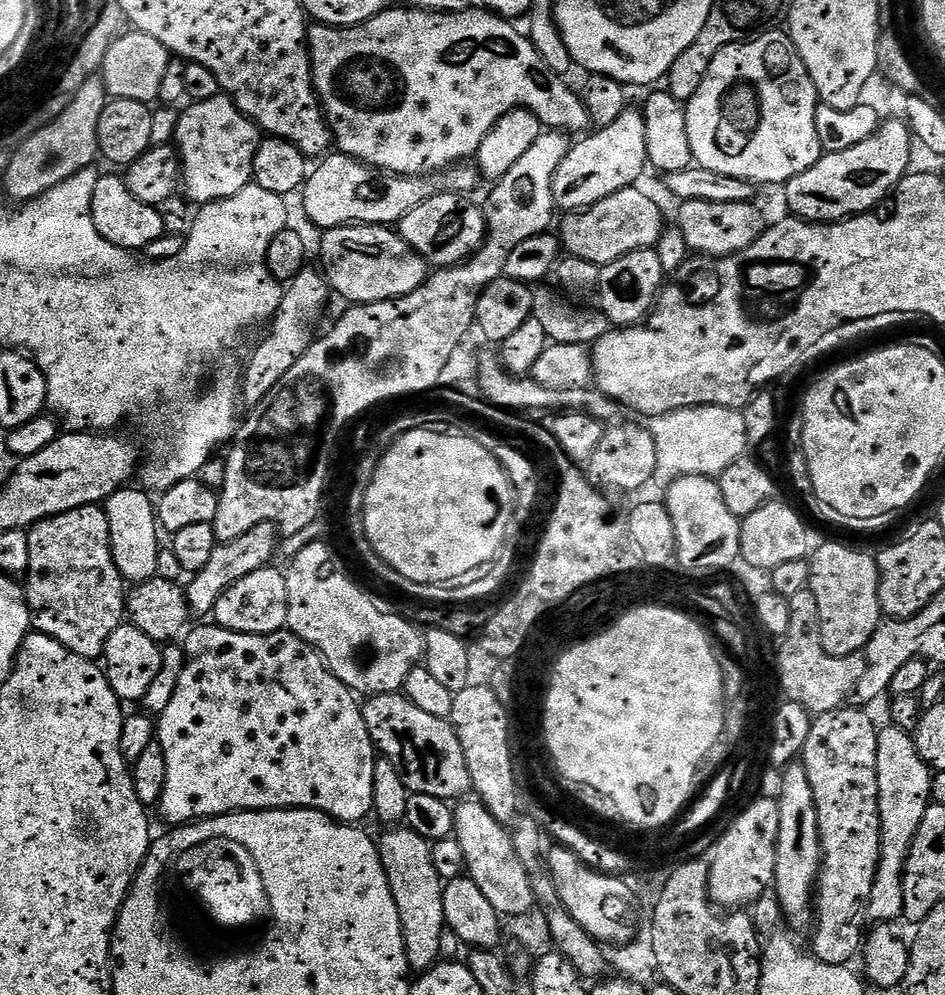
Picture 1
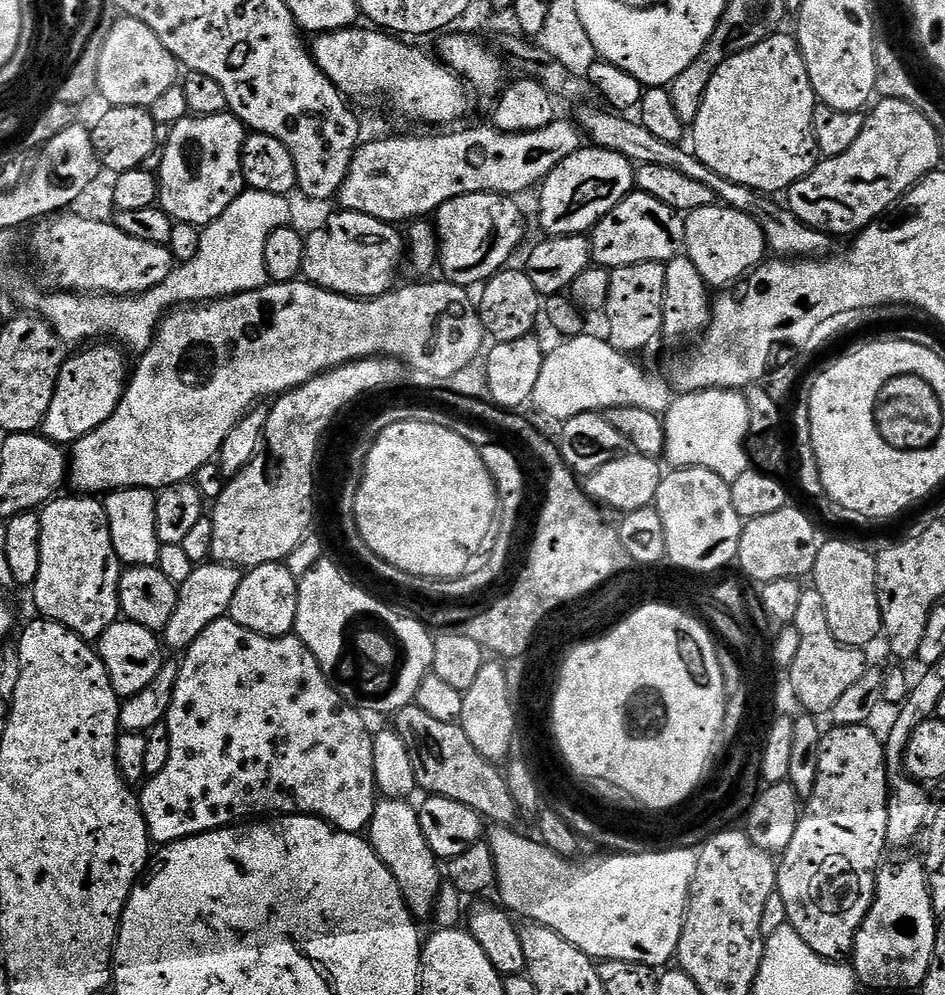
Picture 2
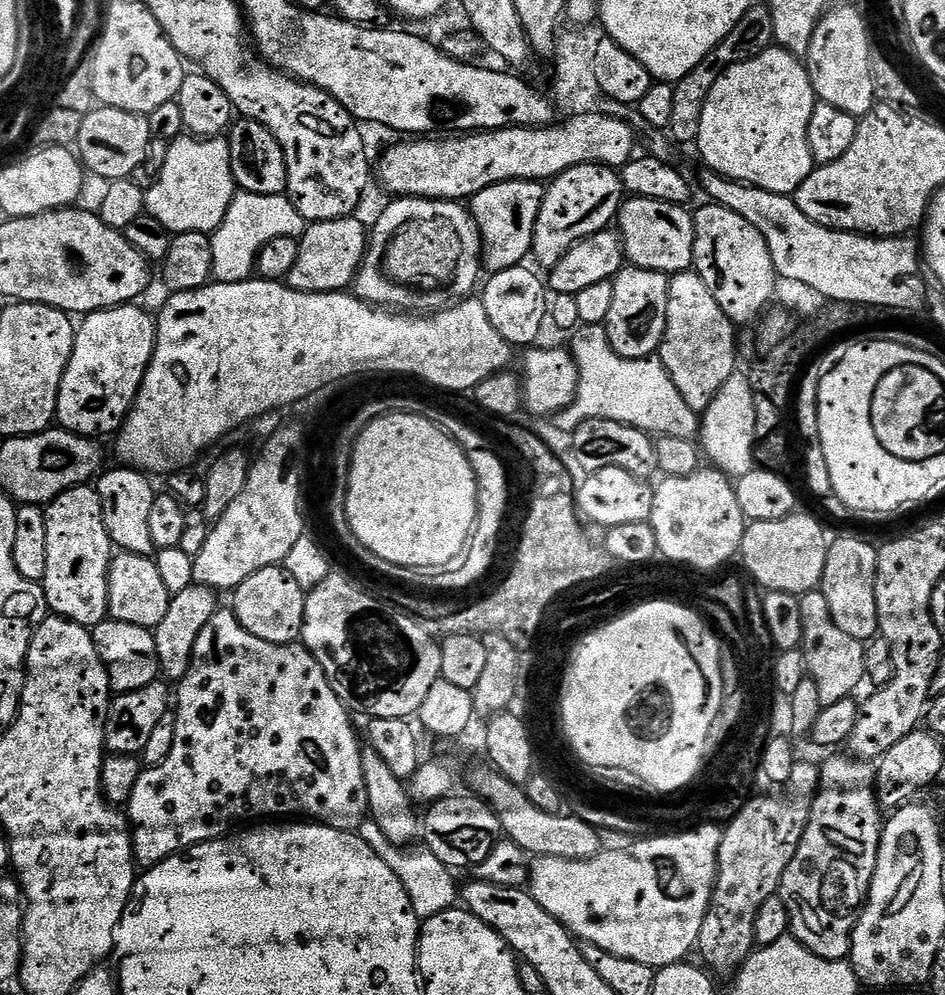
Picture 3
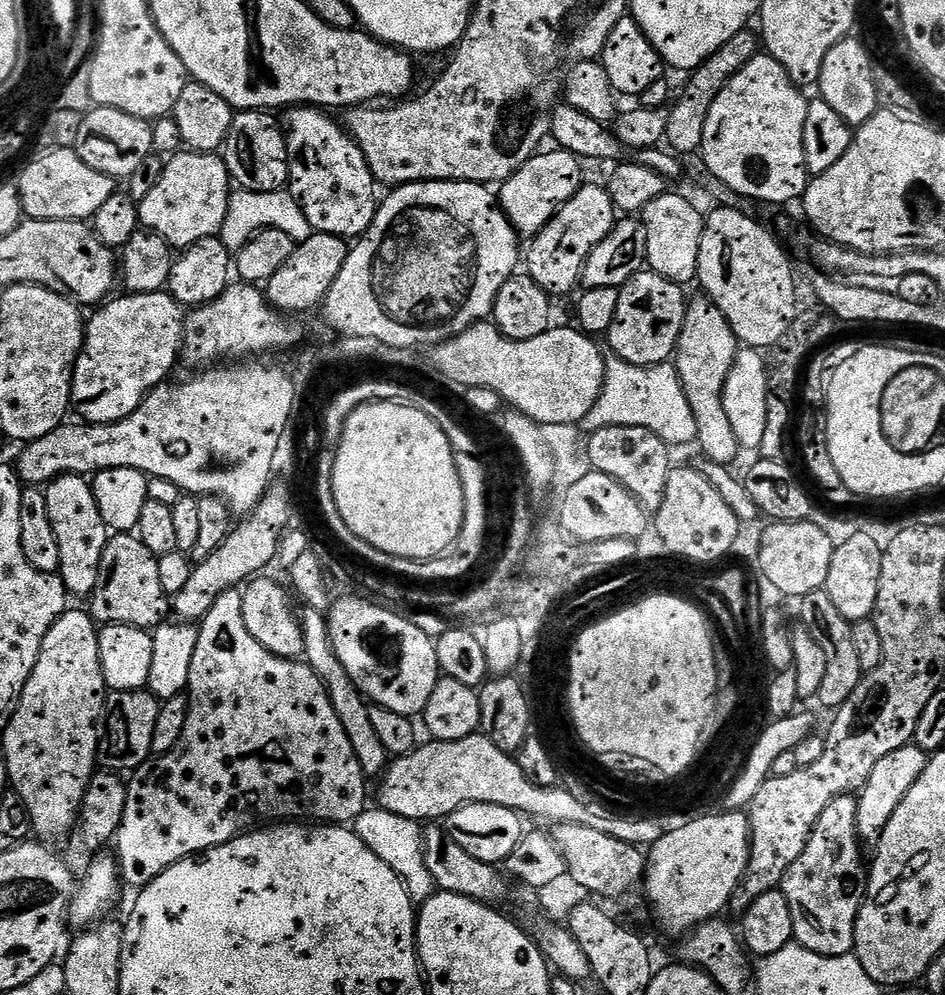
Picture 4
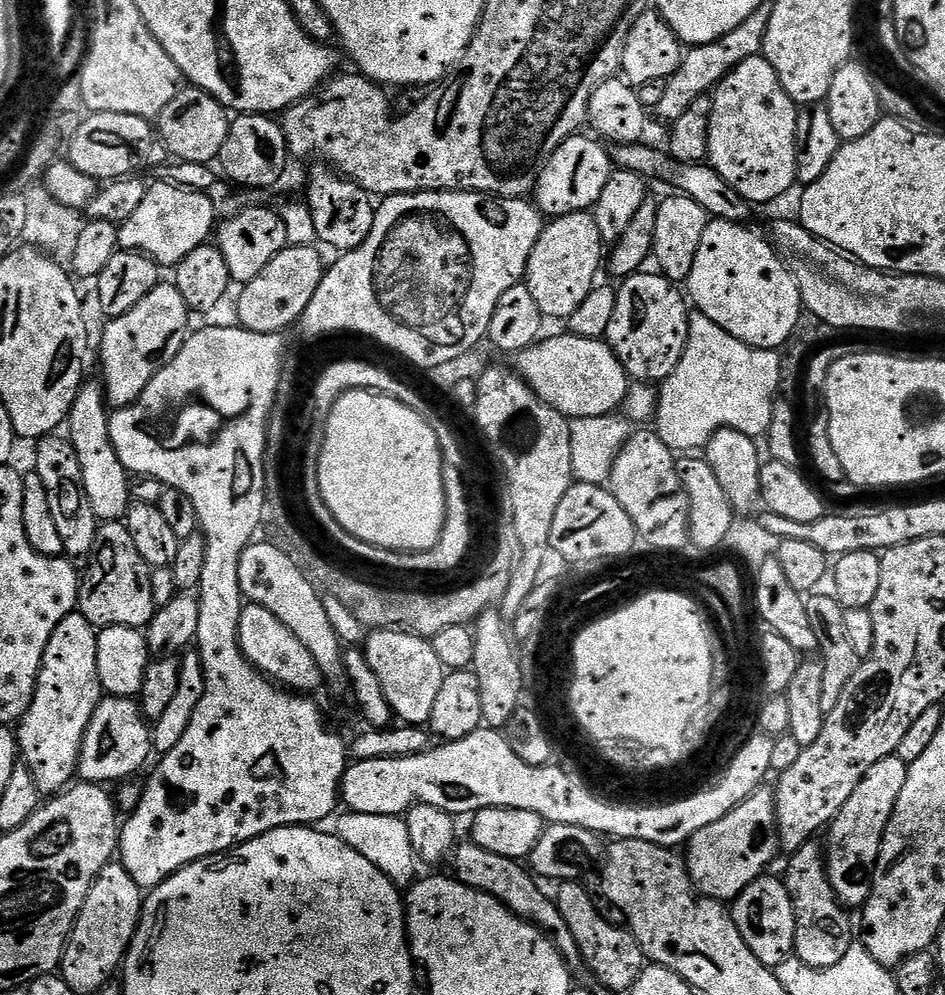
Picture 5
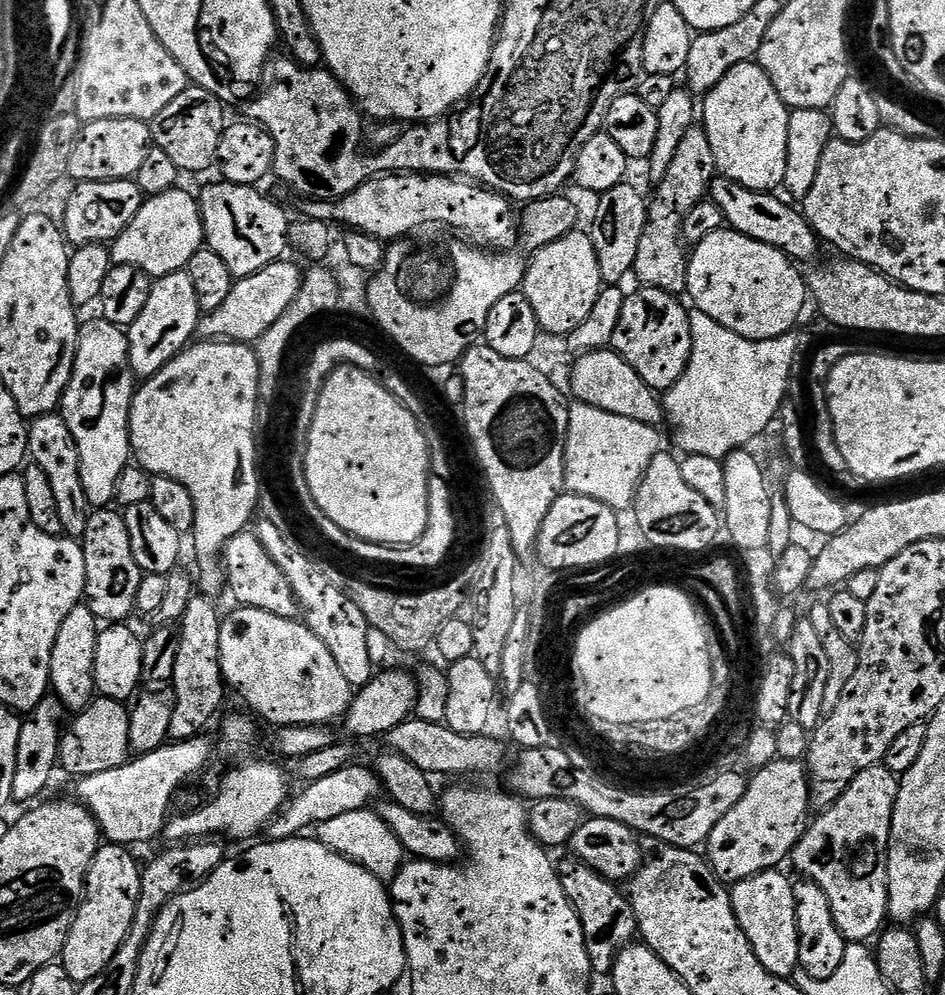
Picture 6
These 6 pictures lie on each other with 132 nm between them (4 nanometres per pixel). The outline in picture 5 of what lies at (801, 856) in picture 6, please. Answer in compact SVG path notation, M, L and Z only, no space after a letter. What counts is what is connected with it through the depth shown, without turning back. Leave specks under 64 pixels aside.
M895 754L882 758L882 762L874 762L874 766L866 770L862 782L858 782L854 794L850 794L850 802L842 806L827 829L828 881L845 909L863 909L870 898L872 875L880 857L884 831L890 822L890 814L894 814L894 806L898 806L898 794L902 794L902 786L906 786L908 766L902 757Z

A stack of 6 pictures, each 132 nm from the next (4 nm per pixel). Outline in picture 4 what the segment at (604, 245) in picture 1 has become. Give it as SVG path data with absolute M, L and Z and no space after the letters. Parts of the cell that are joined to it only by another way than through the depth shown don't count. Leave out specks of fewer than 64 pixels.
M672 190L654 198L644 208L642 223L644 226L646 264L651 271L657 272L675 284L688 286L697 279L698 250L704 233L705 217L684 196Z

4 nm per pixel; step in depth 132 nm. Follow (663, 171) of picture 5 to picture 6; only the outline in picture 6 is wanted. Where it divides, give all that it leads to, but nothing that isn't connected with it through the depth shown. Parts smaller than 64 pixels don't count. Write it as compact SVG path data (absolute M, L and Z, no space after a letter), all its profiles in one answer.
M719 174L712 179L710 189L712 203L717 204L722 210L727 227L733 232L741 232L746 234L746 238L766 242L779 252L786 253L793 262L814 259L820 248L822 249L820 237L816 235L799 207L793 206L787 199L779 200L778 197L779 195L770 192L755 192Z

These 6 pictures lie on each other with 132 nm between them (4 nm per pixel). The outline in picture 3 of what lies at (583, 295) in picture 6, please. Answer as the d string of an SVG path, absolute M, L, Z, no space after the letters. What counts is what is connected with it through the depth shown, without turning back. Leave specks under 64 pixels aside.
M583 164L566 170L561 176L552 177L544 189L544 201L538 210L538 222L534 226L531 259L537 260L544 270L551 270L562 262L567 253L590 234L603 232L617 219L620 205L625 199L624 183L617 169L604 164Z

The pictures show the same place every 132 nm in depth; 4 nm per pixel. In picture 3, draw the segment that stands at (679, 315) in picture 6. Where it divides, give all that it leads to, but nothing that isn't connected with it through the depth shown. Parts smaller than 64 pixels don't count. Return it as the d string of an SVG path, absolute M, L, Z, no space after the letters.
M624 266L616 273L612 285L614 299L603 325L608 331L609 344L614 353L624 359L655 357L666 334L668 276L654 270Z

